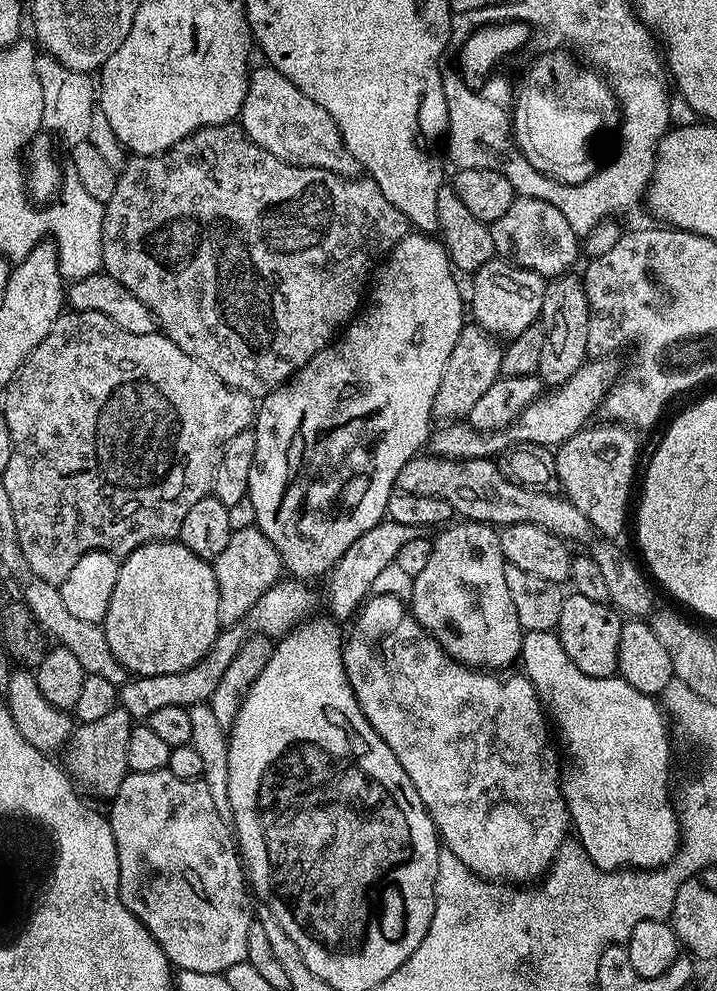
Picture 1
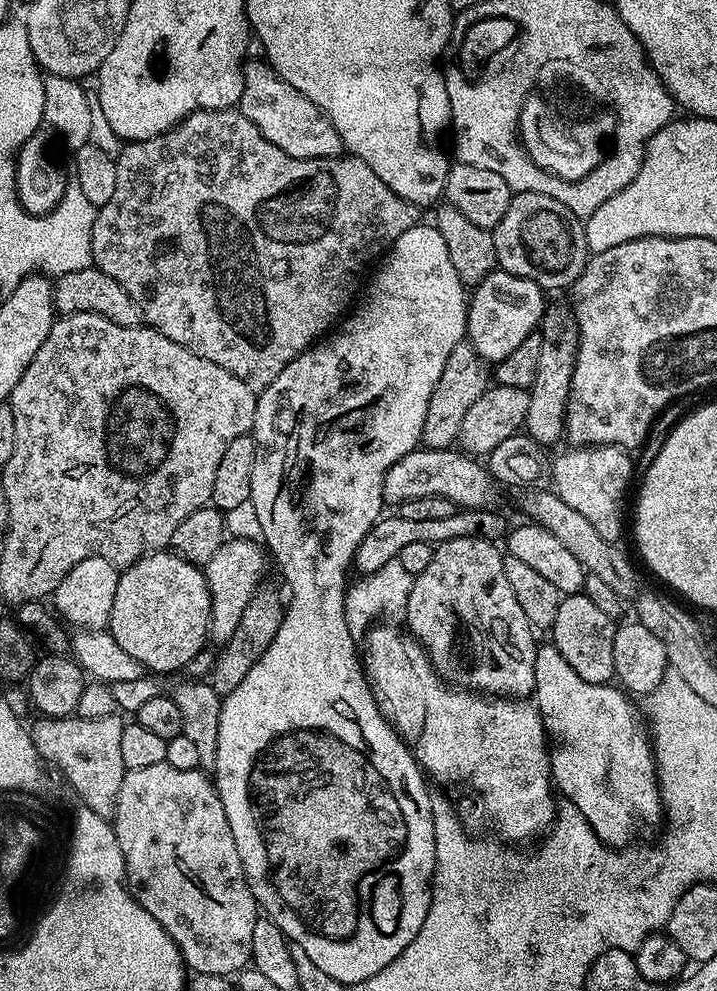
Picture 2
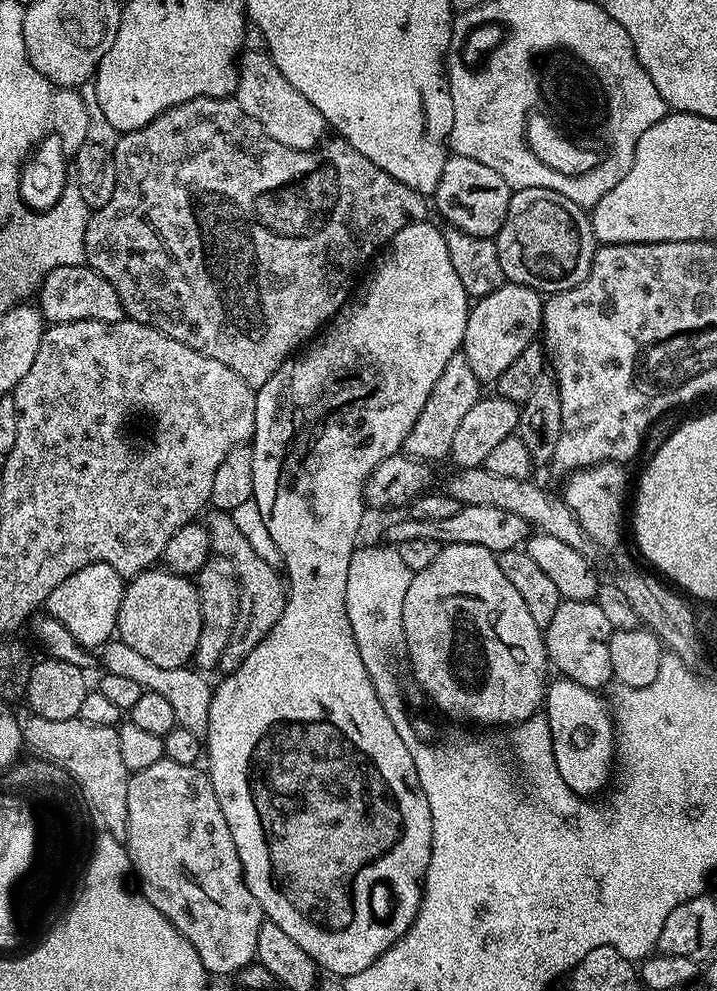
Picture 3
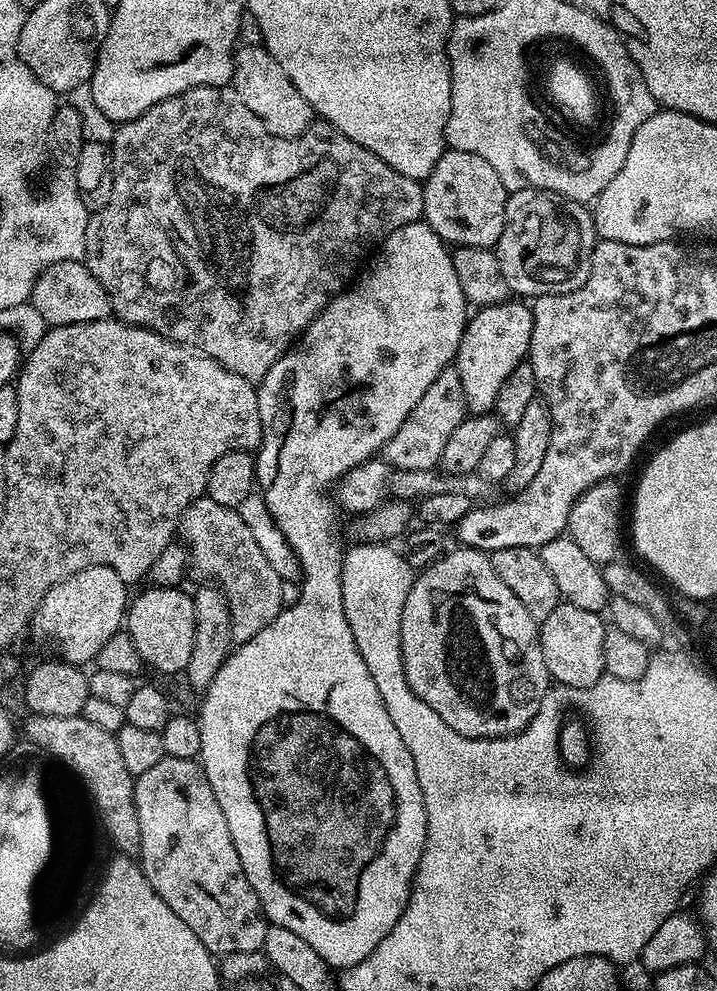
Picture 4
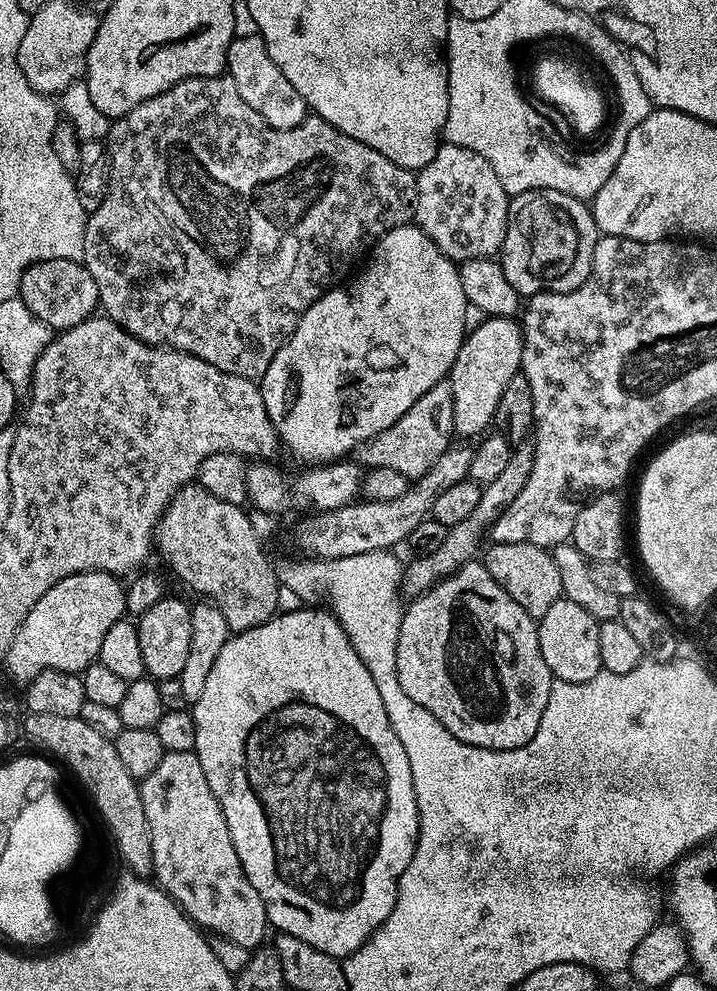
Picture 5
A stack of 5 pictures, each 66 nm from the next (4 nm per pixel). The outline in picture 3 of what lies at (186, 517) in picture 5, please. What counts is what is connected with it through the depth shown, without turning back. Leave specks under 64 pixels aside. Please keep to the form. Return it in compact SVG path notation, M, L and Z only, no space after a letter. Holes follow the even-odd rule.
M212 510L207 513L207 516L206 527L210 534L212 552L219 559L231 562L240 586L240 606L236 613L234 630L230 634L230 642L226 642L226 650L222 650L218 667L221 673L227 674L238 670L238 666L242 666L246 654L250 654L250 650L254 650L254 646L258 646L258 642L262 642L262 638L266 638L270 630L274 630L278 618L282 618L286 584L277 569L262 562L262 558L254 554L254 546L250 546L250 542L246 540L246 534L242 534L242 530L234 526L229 513Z

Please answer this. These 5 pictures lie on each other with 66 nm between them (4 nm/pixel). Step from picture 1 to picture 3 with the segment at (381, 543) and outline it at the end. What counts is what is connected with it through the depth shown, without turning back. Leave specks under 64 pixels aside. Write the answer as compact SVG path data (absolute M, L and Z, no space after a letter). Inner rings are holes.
M466 504L460 507L458 514L435 522L420 522L411 518L396 520L388 528L389 545L395 546L413 538L434 538L441 546L445 544L465 544L466 546L486 546L486 550L497 554L521 547L530 535L530 525L519 517L510 514L510 510L498 510L498 506L474 506Z

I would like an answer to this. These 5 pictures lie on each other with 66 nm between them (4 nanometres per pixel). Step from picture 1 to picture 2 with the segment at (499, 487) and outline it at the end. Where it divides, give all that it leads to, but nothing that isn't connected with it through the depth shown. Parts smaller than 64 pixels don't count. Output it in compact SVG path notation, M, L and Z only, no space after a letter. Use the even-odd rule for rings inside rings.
M417 447L416 451L398 458L398 462L394 462L394 466L390 466L384 476L384 503L388 506L399 506L402 502L410 502L414 498L437 496L450 498L450 502L454 502L457 509L492 510L497 507L499 491L501 492L501 489L479 459L452 448Z

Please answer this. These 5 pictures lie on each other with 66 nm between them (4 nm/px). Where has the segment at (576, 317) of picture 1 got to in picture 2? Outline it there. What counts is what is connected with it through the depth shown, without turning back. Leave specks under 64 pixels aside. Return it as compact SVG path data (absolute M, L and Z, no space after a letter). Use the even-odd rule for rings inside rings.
M549 303L544 309L538 329L542 334L542 351L538 357L538 374L528 392L528 406L523 409L523 431L539 444L551 446L565 439L564 418L568 414L568 395L574 378L574 362L578 354L578 322L567 303Z

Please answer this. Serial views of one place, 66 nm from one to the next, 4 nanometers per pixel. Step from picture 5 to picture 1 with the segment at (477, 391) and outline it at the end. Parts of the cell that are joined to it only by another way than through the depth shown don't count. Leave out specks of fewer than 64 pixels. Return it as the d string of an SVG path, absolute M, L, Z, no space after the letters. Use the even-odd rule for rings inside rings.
M493 258L486 262L486 266L476 271L471 280L470 316L489 336L511 338L522 334L526 326L539 321L546 280L537 272L519 268L517 264L512 264L508 260Z

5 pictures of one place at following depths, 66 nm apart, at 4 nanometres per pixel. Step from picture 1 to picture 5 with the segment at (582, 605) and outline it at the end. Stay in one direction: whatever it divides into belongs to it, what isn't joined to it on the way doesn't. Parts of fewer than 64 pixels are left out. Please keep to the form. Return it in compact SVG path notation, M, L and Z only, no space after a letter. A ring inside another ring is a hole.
M563 598L554 602L554 606L550 606L550 610L546 610L546 614L537 623L536 629L538 630L538 650L542 650L542 659L545 660L546 666L550 666L556 680L590 682L602 670L600 666L602 654L598 647L600 621L595 620L586 610L582 610L582 606L578 606L578 602L570 602Z

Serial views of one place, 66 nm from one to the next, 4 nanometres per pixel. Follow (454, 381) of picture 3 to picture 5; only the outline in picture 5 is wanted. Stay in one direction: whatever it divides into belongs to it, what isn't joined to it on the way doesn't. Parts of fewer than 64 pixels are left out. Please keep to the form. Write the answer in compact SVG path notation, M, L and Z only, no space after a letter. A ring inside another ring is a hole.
M451 379L439 380L394 426L386 426L382 434L370 438L366 443L355 449L355 463L365 469L385 468L386 470L398 470L398 474L407 476L409 481L417 480L419 476L425 476L442 458L442 454L447 450L454 440L454 394L452 393Z

